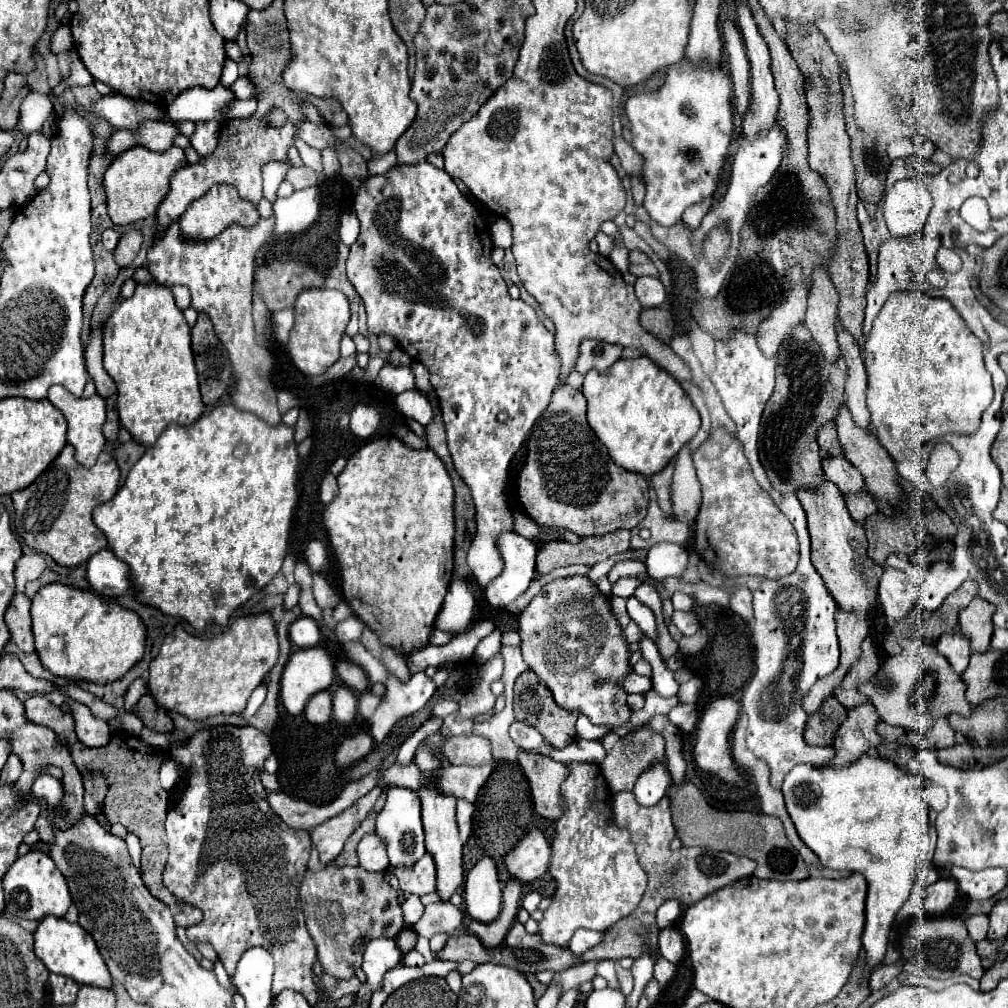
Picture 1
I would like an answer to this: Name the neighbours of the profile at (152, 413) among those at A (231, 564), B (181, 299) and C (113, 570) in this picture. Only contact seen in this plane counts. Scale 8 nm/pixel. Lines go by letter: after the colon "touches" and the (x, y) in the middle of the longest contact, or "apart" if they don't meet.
A: touches (178, 424)
B: touches (174, 300)
C: apart

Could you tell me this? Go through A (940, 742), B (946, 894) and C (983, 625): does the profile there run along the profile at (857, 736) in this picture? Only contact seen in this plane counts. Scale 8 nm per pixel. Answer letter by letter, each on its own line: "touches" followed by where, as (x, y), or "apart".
A: apart
B: apart
C: apart

